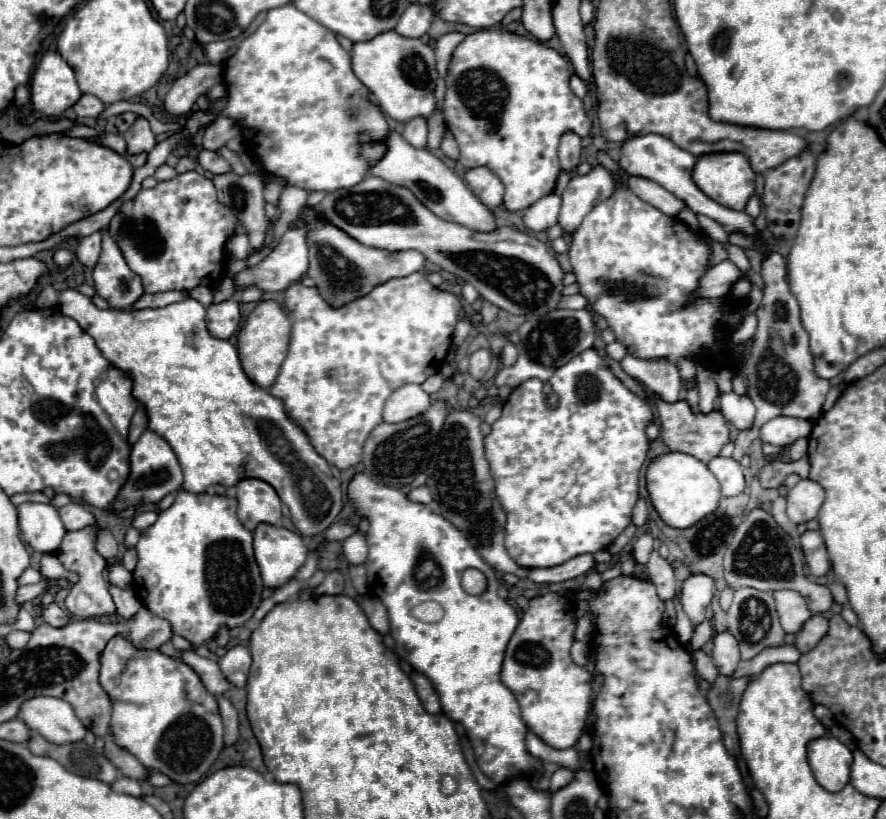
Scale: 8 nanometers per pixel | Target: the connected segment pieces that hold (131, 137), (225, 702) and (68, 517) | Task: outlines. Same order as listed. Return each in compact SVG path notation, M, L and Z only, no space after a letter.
M136 117L132 127L124 133L124 139L128 143L128 153L150 151L156 145L156 137L144 117Z
M226 697L219 698L218 705L224 725L224 742L230 746L236 743L239 737L238 713Z
M72 501L66 507L58 509L58 513L60 513L60 517L62 517L68 531L80 531L80 529L96 523L94 515L84 505L80 505L76 501Z

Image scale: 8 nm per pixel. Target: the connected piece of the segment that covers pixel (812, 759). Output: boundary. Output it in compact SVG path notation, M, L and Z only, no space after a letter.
M818 737L808 743L808 763L816 781L830 793L850 781L852 751L836 737Z

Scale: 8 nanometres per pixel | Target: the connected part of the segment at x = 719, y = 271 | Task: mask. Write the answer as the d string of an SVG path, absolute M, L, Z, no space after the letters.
M724 259L720 261L718 265L714 265L700 281L700 287L698 291L694 293L694 297L702 295L702 297L724 297L728 295L730 287L740 279L744 277L744 273L730 261L730 259Z

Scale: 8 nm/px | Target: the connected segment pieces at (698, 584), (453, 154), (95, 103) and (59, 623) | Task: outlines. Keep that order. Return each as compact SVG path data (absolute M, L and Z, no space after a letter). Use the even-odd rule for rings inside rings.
M694 575L684 581L680 601L694 627L706 619L706 607L710 605L712 595L714 595L714 581L710 577Z
M450 131L444 133L444 139L442 139L440 147L442 147L442 153L446 157L450 157L450 159L456 159L458 157L458 143L456 143L456 139L454 139L454 135Z
M84 95L78 101L78 105L74 105L74 111L78 117L98 117L104 109L106 109L106 105L94 95Z
M52 603L50 607L42 607L40 609L40 617L42 617L42 621L46 621L52 627L64 627L64 625L70 623L68 611L64 611L62 607L58 607L56 603Z

